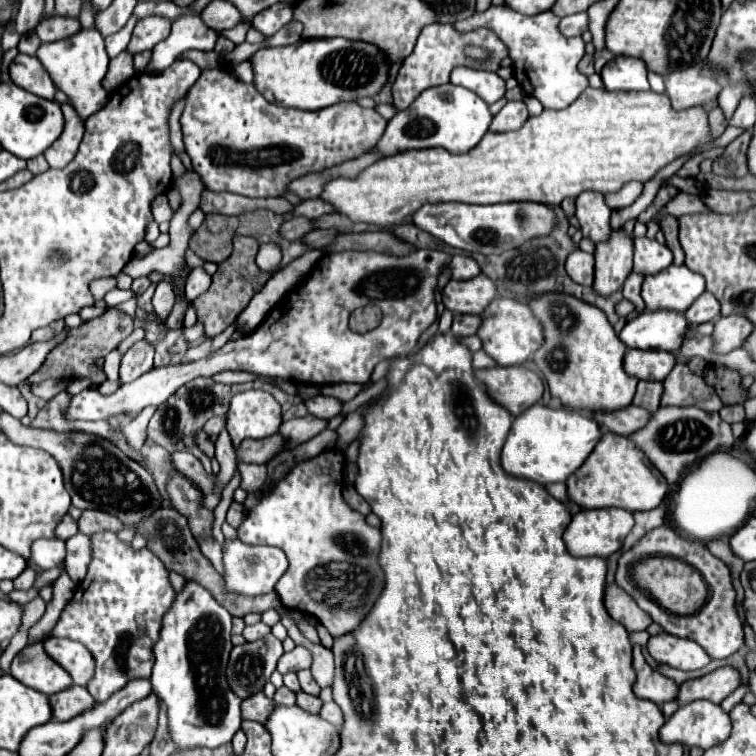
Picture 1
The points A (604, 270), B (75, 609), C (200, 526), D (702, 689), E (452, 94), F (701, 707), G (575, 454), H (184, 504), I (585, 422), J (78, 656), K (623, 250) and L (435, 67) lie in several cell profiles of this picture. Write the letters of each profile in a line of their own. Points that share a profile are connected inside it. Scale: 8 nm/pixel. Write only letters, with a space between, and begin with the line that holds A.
A K
B
C H
D
E
F
G I
J
L

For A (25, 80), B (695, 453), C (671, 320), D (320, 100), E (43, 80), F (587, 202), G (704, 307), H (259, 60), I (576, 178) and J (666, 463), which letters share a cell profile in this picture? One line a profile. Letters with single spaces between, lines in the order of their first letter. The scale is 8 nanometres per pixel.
A E
B J
C
D H
F
G
I

